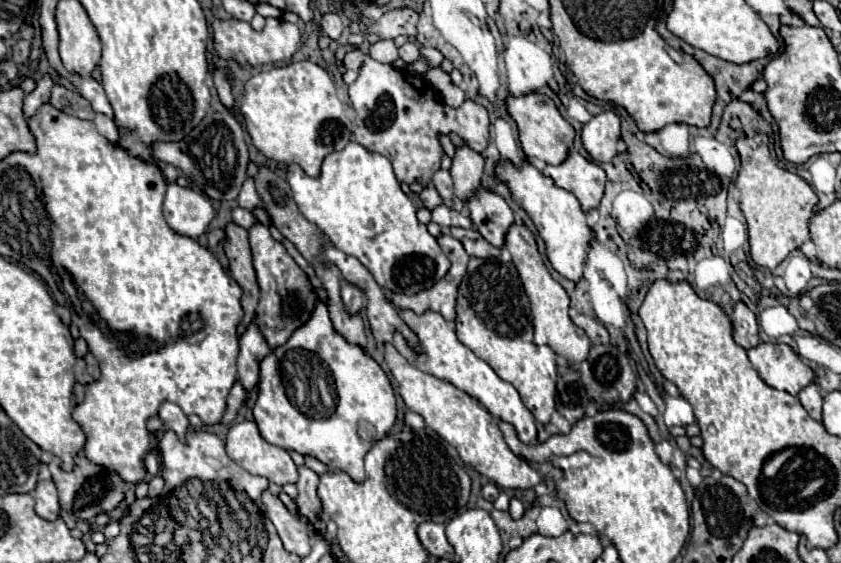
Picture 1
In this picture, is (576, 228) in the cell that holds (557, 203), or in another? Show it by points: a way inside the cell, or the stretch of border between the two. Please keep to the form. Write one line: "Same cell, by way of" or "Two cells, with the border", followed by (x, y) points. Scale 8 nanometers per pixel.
Same cell, by way of (562, 219)

